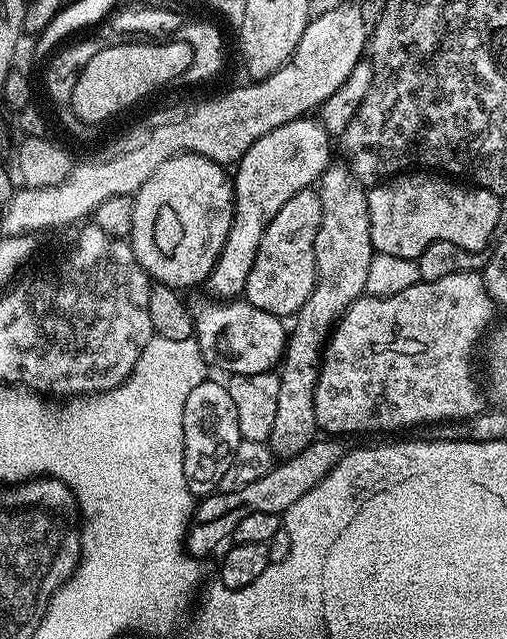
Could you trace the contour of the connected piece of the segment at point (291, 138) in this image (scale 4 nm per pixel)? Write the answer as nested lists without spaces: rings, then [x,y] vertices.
[[[304,116],[289,124],[281,124],[281,128],[273,128],[261,140],[257,140],[238,161],[243,167],[243,174],[234,171],[233,178],[299,178],[299,186],[306,191],[325,170],[331,158],[329,135],[318,121]]]

